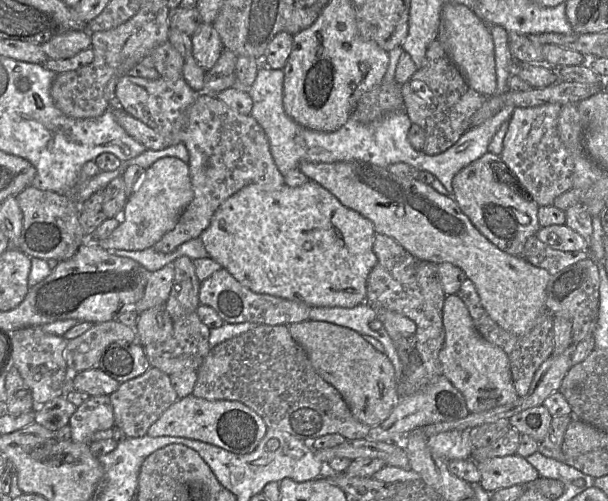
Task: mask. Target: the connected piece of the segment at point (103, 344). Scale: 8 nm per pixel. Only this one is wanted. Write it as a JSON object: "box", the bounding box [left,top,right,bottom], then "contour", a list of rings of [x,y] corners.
{"box":[66,320,137,374],"contour":[[[117,320],[94,324],[85,333],[67,342],[66,364],[71,374],[97,367],[104,350],[117,341],[137,342],[134,328]]]}

